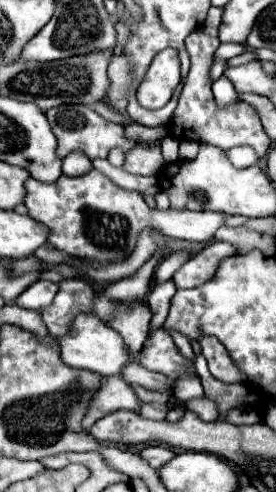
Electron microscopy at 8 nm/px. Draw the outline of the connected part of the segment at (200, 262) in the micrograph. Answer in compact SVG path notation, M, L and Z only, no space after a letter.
M214 242L206 246L202 252L194 254L186 264L180 266L178 272L174 272L172 280L176 288L196 288L204 284L216 270L218 260L236 254L230 242Z

